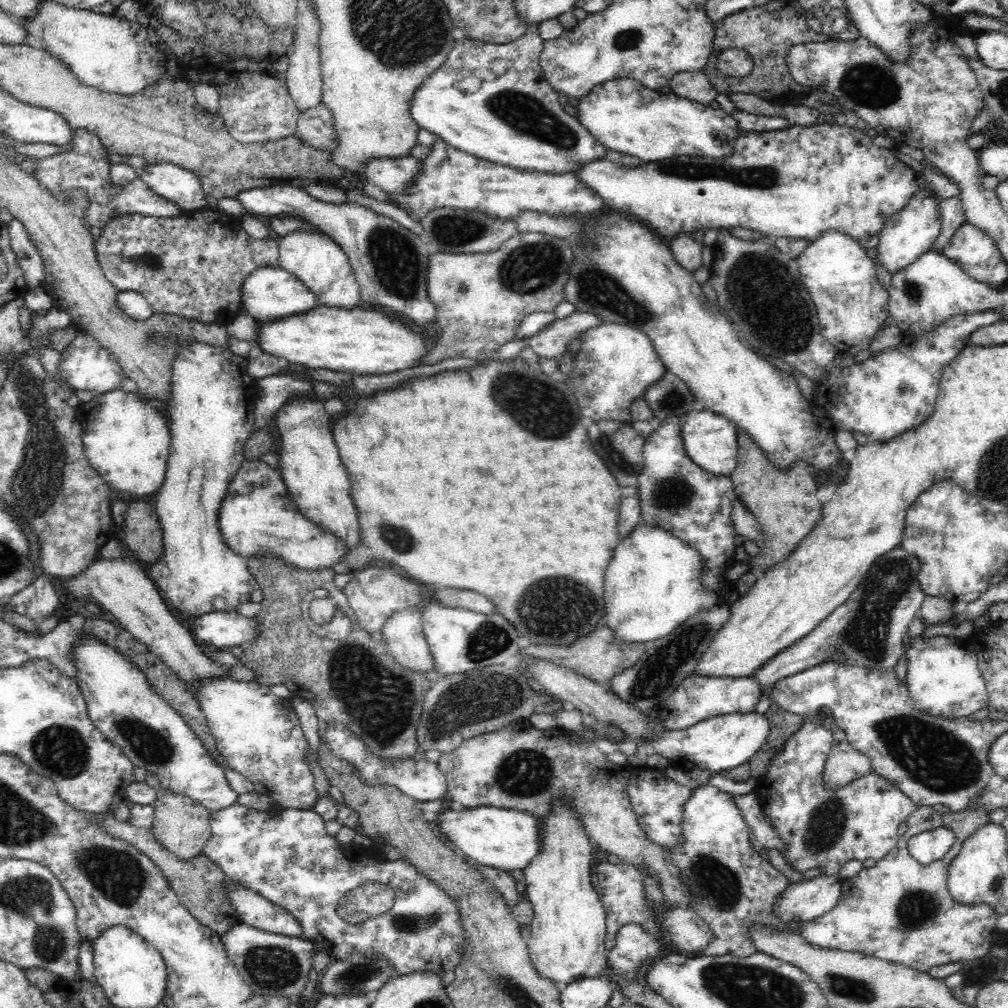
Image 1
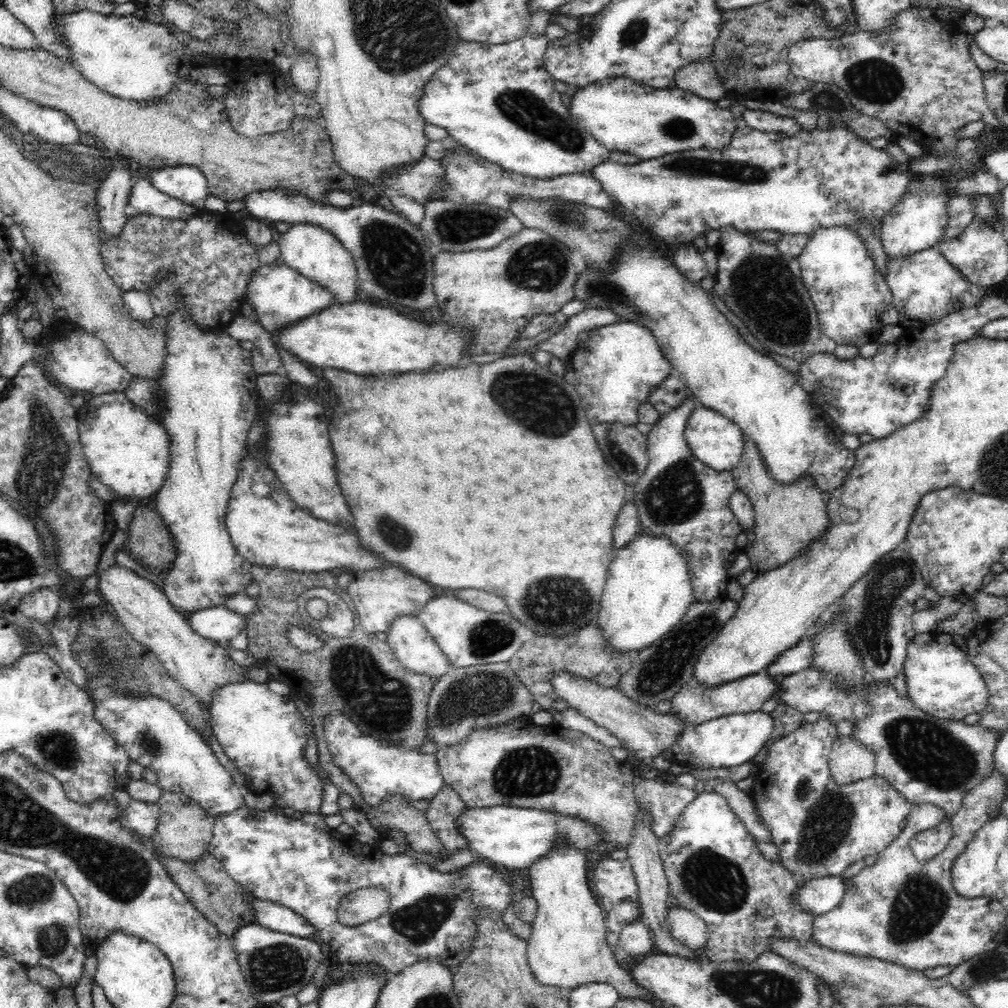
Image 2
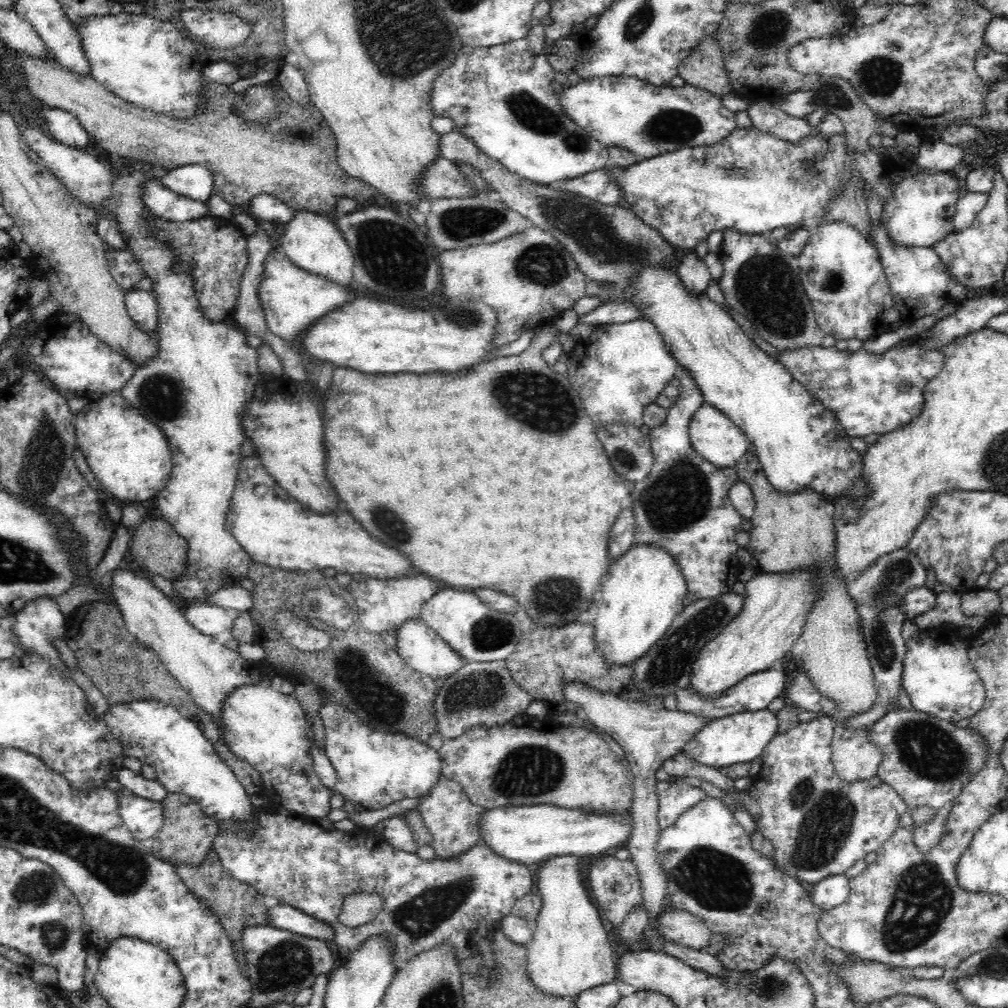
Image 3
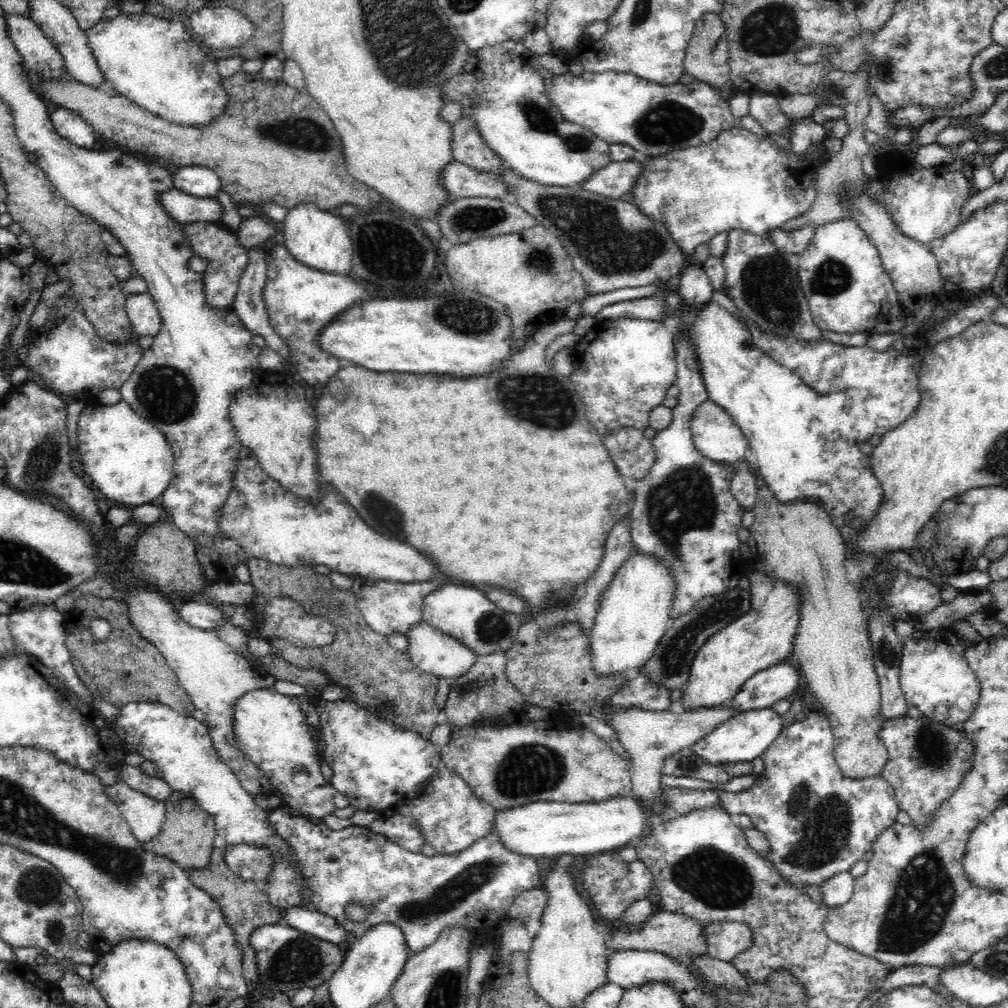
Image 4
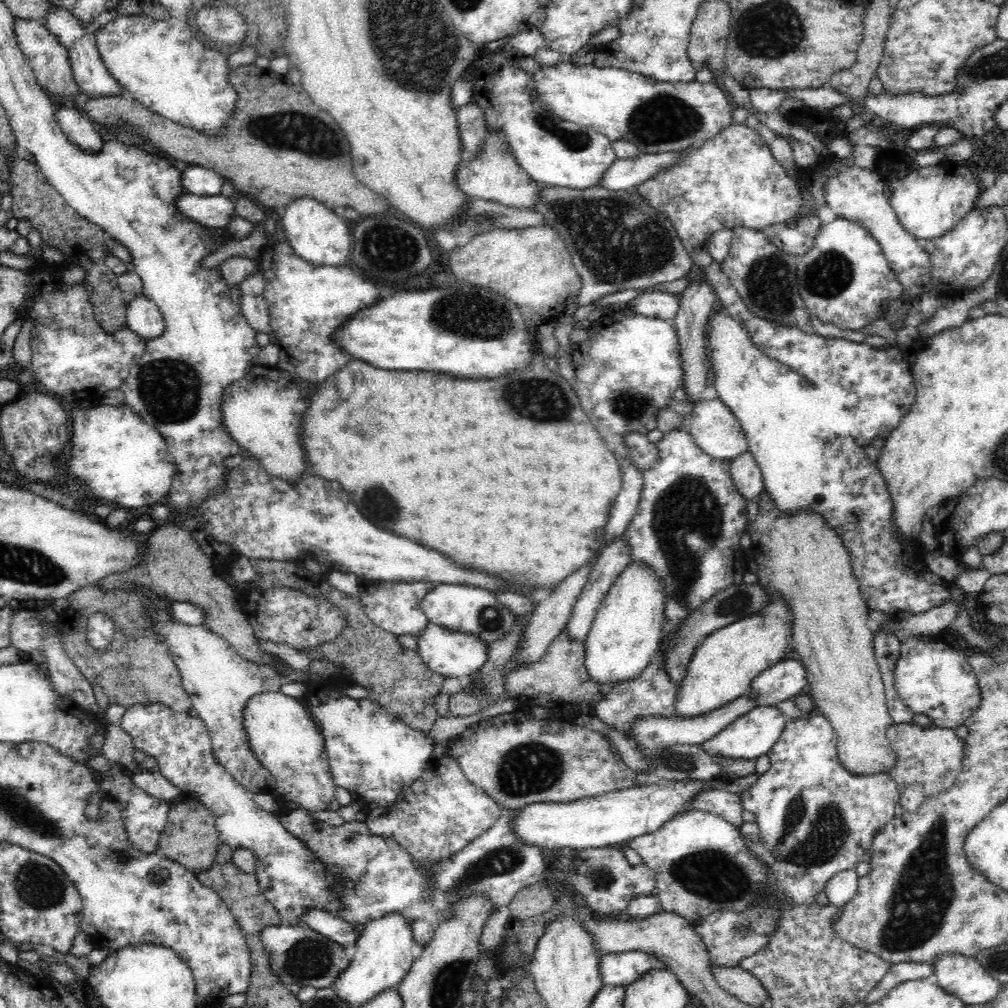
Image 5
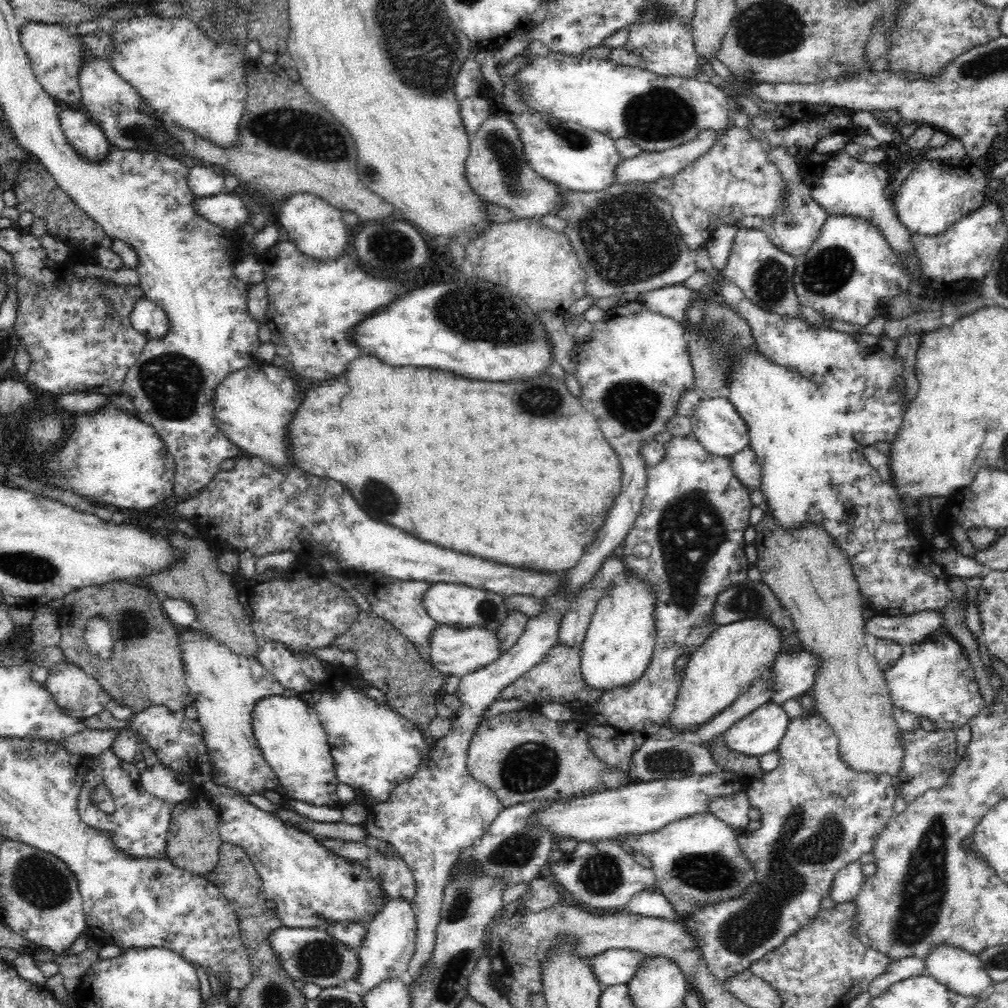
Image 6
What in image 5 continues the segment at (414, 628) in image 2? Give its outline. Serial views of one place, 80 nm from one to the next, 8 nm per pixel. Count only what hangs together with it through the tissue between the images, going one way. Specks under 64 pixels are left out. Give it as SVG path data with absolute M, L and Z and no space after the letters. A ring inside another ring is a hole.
M428 623L418 635L418 651L422 662L428 665L432 672L450 678L463 679L473 675L487 659L488 644L484 644L479 636L465 632L452 632L437 624Z

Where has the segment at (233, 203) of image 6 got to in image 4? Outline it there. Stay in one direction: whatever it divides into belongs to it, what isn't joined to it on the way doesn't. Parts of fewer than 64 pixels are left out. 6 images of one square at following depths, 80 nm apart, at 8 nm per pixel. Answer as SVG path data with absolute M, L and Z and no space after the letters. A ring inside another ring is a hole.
M172 188L161 192L157 201L172 220L180 223L216 223L222 220L222 209L216 197L198 198Z

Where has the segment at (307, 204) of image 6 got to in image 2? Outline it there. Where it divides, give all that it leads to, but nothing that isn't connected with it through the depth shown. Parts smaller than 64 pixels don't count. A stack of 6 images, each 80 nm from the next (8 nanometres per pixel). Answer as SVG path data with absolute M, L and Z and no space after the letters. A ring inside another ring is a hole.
M298 222L281 234L277 244L280 246L279 258L288 268L329 290L338 304L355 301L357 270L353 256L331 232L315 224Z

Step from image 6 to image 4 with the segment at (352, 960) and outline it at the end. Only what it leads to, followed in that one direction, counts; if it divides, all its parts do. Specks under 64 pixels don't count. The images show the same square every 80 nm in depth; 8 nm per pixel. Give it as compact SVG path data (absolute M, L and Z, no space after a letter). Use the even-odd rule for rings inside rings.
M266 925L256 928L250 934L250 947L256 951L256 967L261 980L249 1003L258 1003L265 993L285 993L303 987L316 988L328 982L334 972L344 964L345 949L342 946L315 938L285 925Z

